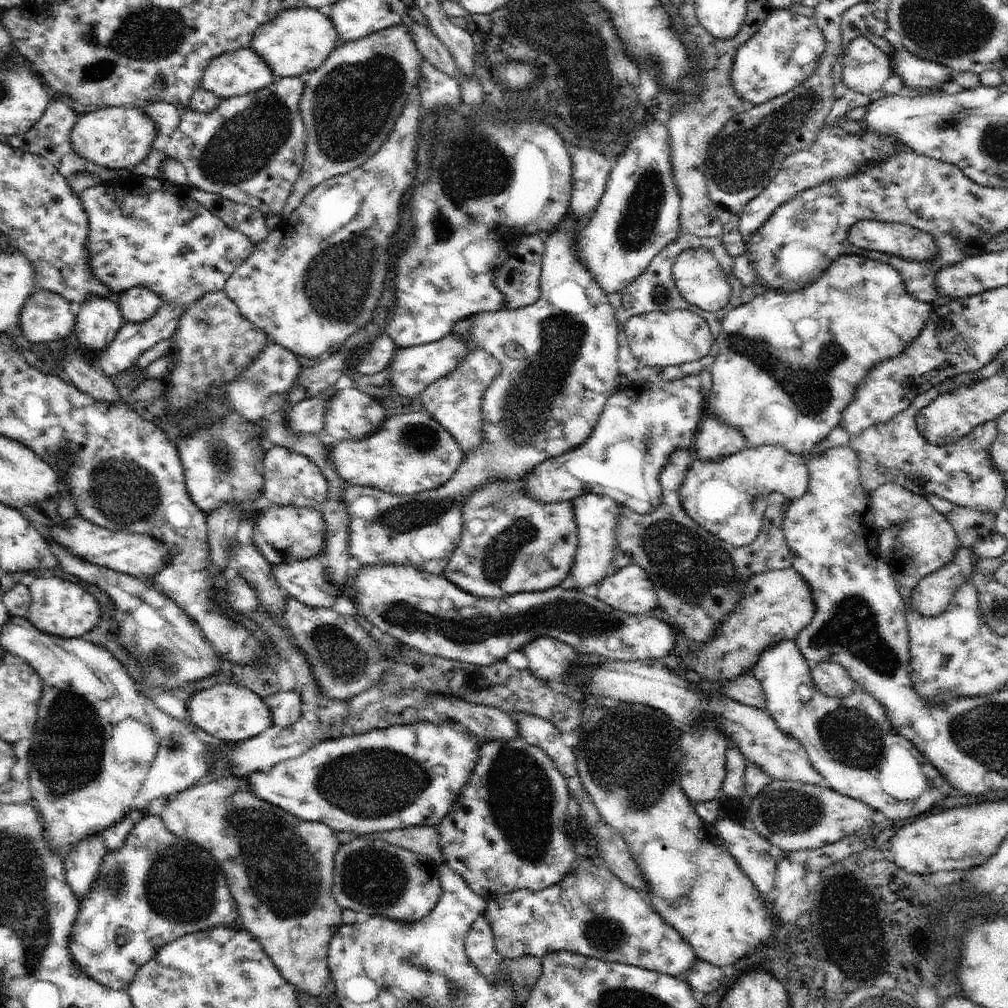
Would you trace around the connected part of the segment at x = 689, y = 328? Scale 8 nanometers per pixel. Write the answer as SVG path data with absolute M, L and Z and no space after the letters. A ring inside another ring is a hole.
M693 308L660 310L633 316L626 321L624 334L632 356L649 367L673 367L700 360L709 353L715 339L708 322L698 316Z

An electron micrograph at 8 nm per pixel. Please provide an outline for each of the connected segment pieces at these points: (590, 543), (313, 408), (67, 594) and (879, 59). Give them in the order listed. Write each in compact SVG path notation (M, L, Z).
M594 493L582 494L572 501L578 526L578 546L574 566L570 576L576 582L576 590L584 590L588 586L598 584L607 576L608 566L612 564L616 552L616 526L620 518L620 505L612 498Z
M334 385L328 390L324 390L322 394L314 396L314 398L293 405L290 414L286 416L286 422L288 422L288 428L292 430L292 434L296 434L296 436L318 434L320 430L325 428L326 402L336 392L338 392L338 389Z
M51 574L37 575L30 584L31 605L27 616L28 622L44 632L58 638L80 638L88 634L101 621L102 610L98 600L82 586Z
M866 37L852 40L845 48L843 81L860 94L872 94L893 74L891 57Z

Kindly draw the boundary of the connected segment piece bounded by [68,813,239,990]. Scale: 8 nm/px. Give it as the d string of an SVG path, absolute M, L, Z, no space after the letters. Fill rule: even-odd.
M148 813L138 820L120 850L107 850L100 874L86 898L79 900L79 907L68 944L70 958L82 974L112 990L127 990L138 969L177 938L219 926L234 927L239 922L239 906L228 888L225 872L212 854L196 842L172 834L160 815Z

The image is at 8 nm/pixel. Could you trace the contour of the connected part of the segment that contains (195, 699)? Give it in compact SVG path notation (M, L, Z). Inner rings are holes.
M220 683L196 692L194 696L189 697L186 710L188 718L198 728L224 743L244 742L256 738L274 725L272 710L266 706L263 698L243 686L233 684Z

